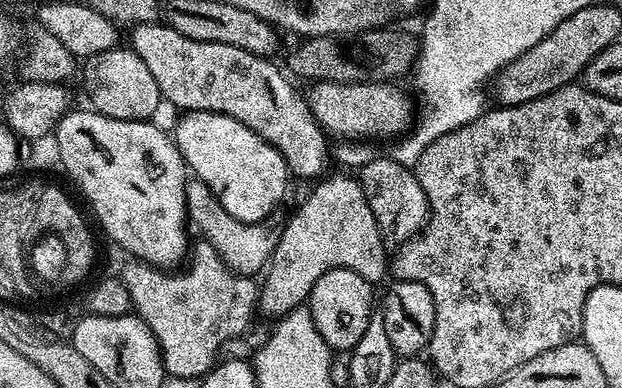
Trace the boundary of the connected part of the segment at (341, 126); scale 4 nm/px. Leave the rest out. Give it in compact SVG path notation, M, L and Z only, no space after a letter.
M319 81L309 91L309 104L313 117L324 132L335 135L347 135L343 137L363 137L368 131L371 135L395 135L399 137L412 126L413 111L411 115L411 99L394 82L385 83L329 83Z

